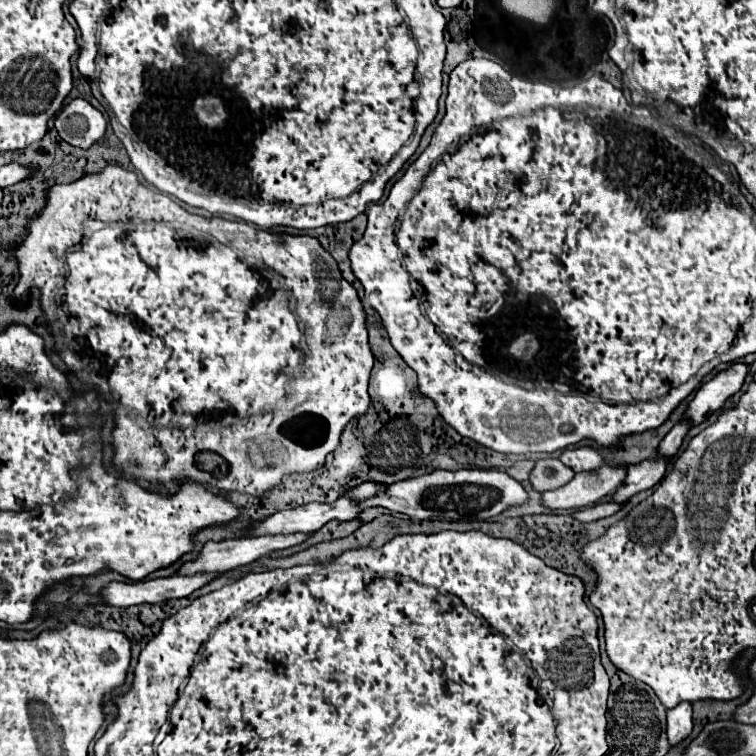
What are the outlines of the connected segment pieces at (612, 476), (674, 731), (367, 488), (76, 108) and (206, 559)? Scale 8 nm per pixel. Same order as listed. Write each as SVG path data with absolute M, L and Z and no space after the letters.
M600 465L600 469L574 475L572 481L568 481L568 485L546 491L542 495L542 505L554 511L590 507L612 495L614 489L622 485L624 477L626 477L626 467Z
M680 703L668 711L668 741L672 747L682 743L692 733L692 705Z
M362 483L358 485L356 489L350 489L346 491L346 495L350 499L356 499L356 501L362 501L362 499L368 499L368 497L374 497L380 489L386 489L386 485L378 485L378 483Z
M74 99L60 109L54 119L58 135L80 149L88 149L106 131L106 119L84 99Z
M292 533L292 535L260 535L260 537L234 539L234 541L222 541L222 543L206 543L198 561L190 561L182 565L178 573L182 575L194 575L204 571L224 573L240 565L254 563L256 559L266 557L272 551L296 547L310 537L312 533Z

